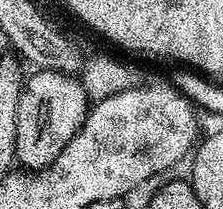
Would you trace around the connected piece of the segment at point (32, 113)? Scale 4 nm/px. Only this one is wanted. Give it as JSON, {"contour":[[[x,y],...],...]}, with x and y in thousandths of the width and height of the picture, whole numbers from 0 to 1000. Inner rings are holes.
{"contour":[[[170,335],[157,364],[112,388],[90,450],[90,526],[72,565],[72,737],[76,780],[117,813],[206,804],[251,766],[269,718],[323,679],[323,660],[368,617],[368,589],[386,579],[395,531],[395,464],[368,421],[363,378],[291,344],[215,344]]]}

